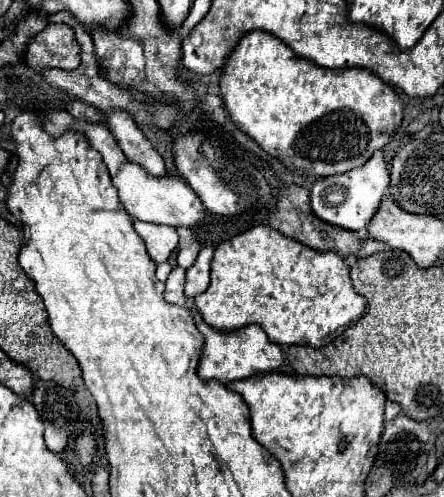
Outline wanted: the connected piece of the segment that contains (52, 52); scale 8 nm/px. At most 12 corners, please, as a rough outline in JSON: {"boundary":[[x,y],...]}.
{"boundary":[[48,23],[28,41],[24,63],[74,71],[80,45],[64,23]]}

